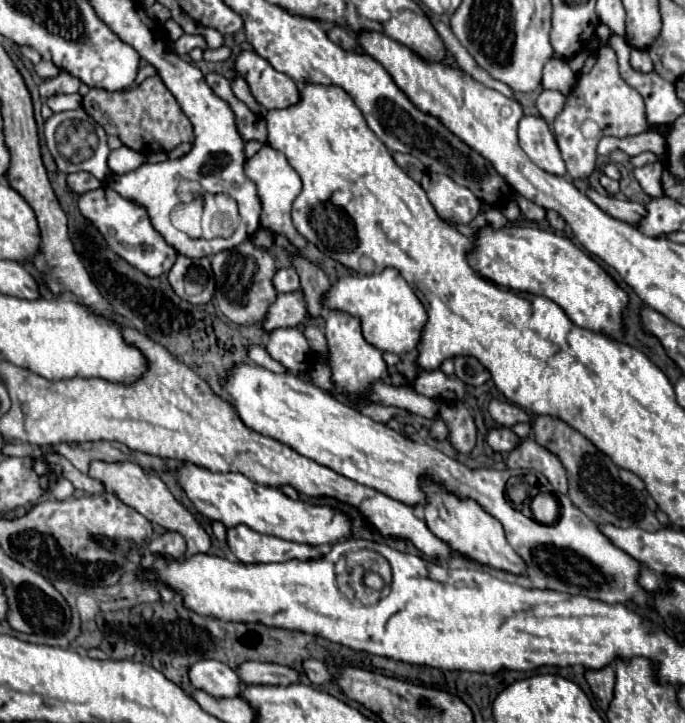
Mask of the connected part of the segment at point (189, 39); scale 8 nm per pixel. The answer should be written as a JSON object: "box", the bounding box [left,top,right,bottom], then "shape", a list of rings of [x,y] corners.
{"box":[175,35,207,55],"shape":[[[183,35],[179,41],[175,41],[175,53],[179,53],[179,55],[185,55],[195,47],[201,47],[201,49],[207,47],[205,39],[201,35]]]}

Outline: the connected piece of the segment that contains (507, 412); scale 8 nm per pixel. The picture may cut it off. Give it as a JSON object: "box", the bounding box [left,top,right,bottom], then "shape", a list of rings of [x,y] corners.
{"box":[489,399,529,429],"shape":[[[493,399],[489,403],[489,413],[491,413],[493,421],[505,429],[511,429],[517,423],[529,423],[529,415],[521,407],[511,405],[511,403],[503,403],[503,401]]]}

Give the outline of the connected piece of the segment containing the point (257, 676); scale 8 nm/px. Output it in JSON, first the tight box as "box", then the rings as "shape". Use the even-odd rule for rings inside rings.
{"box":[237,663,297,685],"shape":[[[241,663],[237,667],[237,675],[241,679],[241,685],[291,685],[297,683],[297,671],[277,665],[277,663]]]}

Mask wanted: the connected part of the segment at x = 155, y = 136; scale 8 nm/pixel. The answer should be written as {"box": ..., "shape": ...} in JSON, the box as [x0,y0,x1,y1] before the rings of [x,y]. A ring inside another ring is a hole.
{"box":[83,75,193,155],"shape":[[[153,75],[147,77],[137,89],[133,91],[105,91],[105,89],[91,89],[83,97],[83,109],[107,131],[107,121],[115,127],[117,137],[123,145],[131,147],[133,151],[139,151],[143,155],[159,153],[159,151],[171,151],[183,141],[193,141],[191,121],[177,105],[171,91],[163,85],[163,81]]]}

